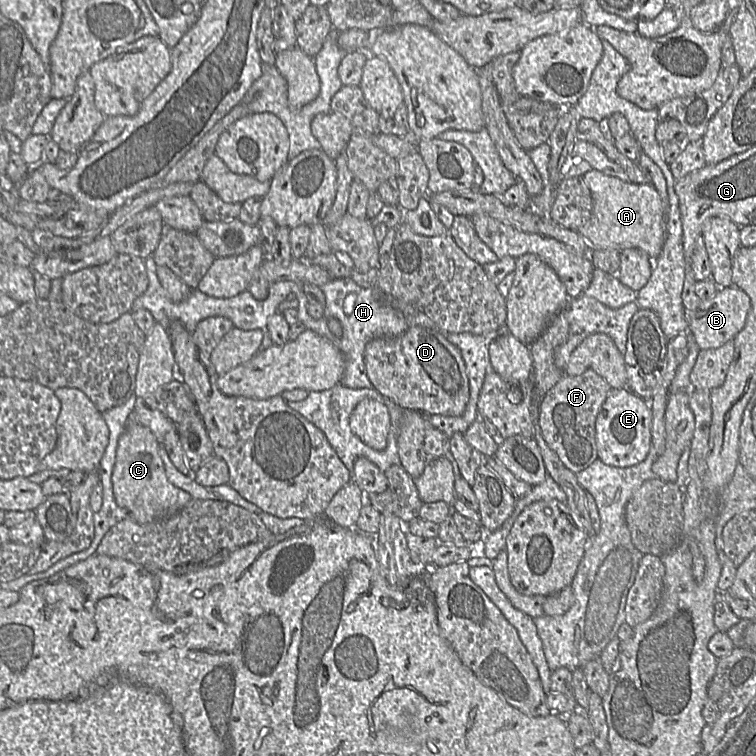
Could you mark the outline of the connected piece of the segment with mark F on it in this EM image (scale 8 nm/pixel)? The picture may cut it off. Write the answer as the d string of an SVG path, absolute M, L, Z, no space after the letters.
M591 369L578 376L563 374L545 395L539 410L539 427L548 447L575 474L598 459L595 422L612 387Z

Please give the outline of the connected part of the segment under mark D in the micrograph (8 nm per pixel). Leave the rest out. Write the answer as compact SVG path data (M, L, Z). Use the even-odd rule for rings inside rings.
M409 326L396 337L376 337L366 344L366 374L384 397L401 408L425 415L460 416L469 401L469 380L466 366L457 346L438 328Z

